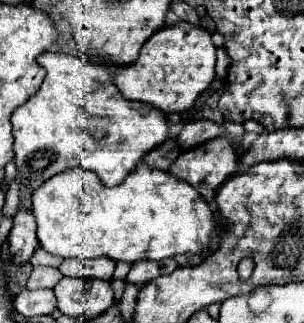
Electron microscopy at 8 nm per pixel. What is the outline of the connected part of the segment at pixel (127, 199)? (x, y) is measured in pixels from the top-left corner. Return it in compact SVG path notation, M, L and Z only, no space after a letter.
M139 164L119 186L107 188L99 182L95 172L69 168L63 174L57 174L43 182L43 186L33 192L33 214L37 218L37 240L49 252L63 258L99 258L107 256L113 260L137 262L137 260L165 260L175 254L193 254L199 256L209 242L211 236L219 230L215 222L215 214L207 202L203 202L201 194L181 182L171 178L171 174L151 168L147 164Z

